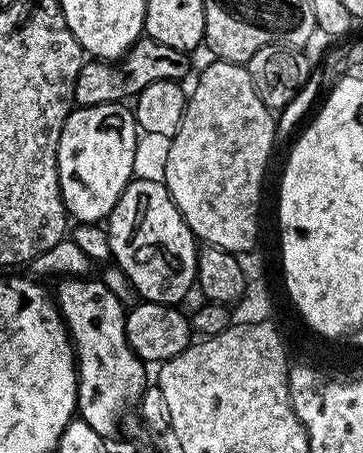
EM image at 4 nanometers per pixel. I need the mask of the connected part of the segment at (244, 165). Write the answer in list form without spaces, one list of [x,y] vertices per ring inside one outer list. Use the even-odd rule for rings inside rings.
[[[215,60],[200,74],[197,90],[187,98],[187,109],[175,136],[170,137],[167,161],[161,179],[181,210],[183,220],[195,235],[196,241],[224,248],[226,252],[252,251],[259,236],[259,195],[263,192],[263,175],[267,159],[277,137],[277,120],[272,109],[261,102],[246,67],[228,60]]]

